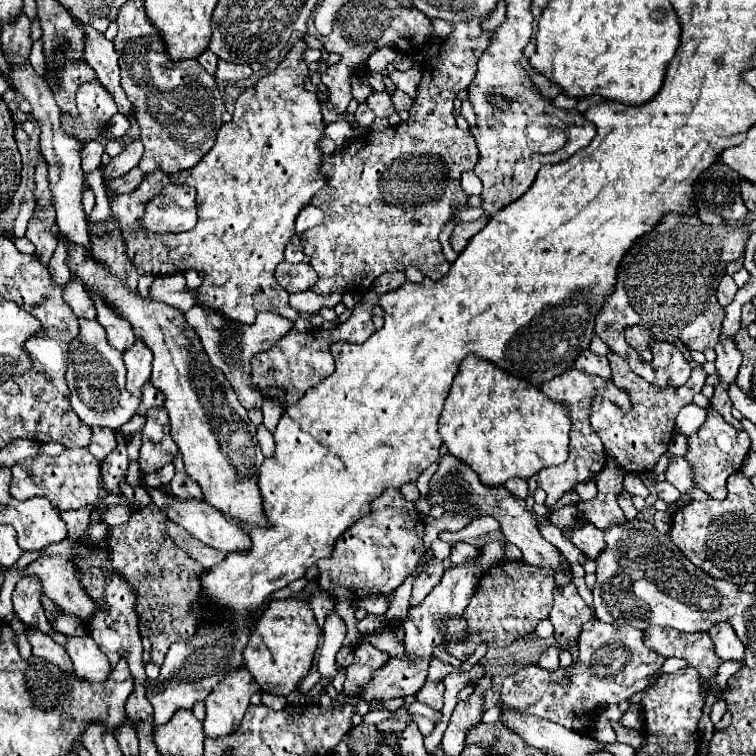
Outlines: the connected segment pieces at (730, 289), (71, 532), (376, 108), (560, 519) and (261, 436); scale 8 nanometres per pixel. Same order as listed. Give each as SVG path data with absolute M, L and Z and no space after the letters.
M724 275L722 281L720 281L720 285L718 285L718 293L716 293L718 303L720 303L722 307L730 305L732 299L734 299L734 295L736 295L736 291L738 291L738 287L736 287L734 279L732 279L730 275Z
M94 505L60 513L62 521L68 525L68 537L70 539L80 539L84 535L84 531L86 531L86 527L90 523L90 511L92 511L92 507Z
M374 91L366 101L368 101L368 107L376 113L376 117L384 117L384 119L388 119L390 115L396 113L390 91L380 91L380 93Z
M566 505L566 507L558 509L558 511L554 511L549 521L552 525L556 525L558 529L562 529L562 531L572 529L572 525L576 525L576 507L574 505Z
M258 425L257 437L263 455L266 455L266 457L272 455L272 453L274 453L274 439L272 439L272 433L270 433L264 425Z

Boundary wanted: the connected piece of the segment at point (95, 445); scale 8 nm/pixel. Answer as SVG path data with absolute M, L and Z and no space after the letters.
M92 427L92 439L90 439L90 453L98 459L104 461L104 457L108 453L112 453L112 449L116 447L116 437L112 429L104 429L104 427Z

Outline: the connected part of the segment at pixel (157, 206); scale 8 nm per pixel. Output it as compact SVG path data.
M166 185L152 201L144 203L144 229L152 233L188 231L198 221L196 189L188 185Z

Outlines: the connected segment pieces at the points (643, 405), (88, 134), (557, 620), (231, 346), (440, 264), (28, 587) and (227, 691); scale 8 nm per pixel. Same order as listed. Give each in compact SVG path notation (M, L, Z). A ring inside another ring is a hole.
M677 339L674 345L682 351L682 354L691 366L690 379L682 387L676 387L676 389L674 387L660 389L656 385L650 385L640 375L632 373L622 357L618 357L612 351L608 351L608 355L606 355L608 361L610 361L610 367L612 367L612 381L614 381L614 385L630 395L634 407L632 407L632 411L624 413L610 400L596 397L590 409L590 423L592 423L592 427L594 427L594 431L596 431L600 439L602 439L606 455L616 459L616 463L626 473L650 473L654 469L654 465L658 463L658 459L662 455L668 455L668 445L670 445L670 441L674 437L678 411L682 407L690 405L692 397L696 393L700 393L700 389L704 387L706 373L704 373L702 366L692 360L689 350L682 341Z
M92 81L79 87L76 103L78 117L68 119L68 115L62 115L62 125L64 131L70 131L70 135L76 137L80 143L88 143L94 137L102 135L110 117L118 113L112 95L100 85L100 81Z
M570 583L566 587L554 589L554 605L550 611L550 621L554 625L556 639L562 647L570 647L578 641L582 623L592 619L592 609L578 595L576 587Z
M194 305L192 311L186 311L186 321L188 321L188 325L196 327L196 331L202 339L204 351L208 353L212 365L224 371L224 375L232 383L242 407L246 407L246 409L262 407L264 395L252 383L252 359L258 353L262 353L264 349L270 349L276 341L280 341L280 337L284 337L290 331L292 321L288 321L276 313L258 313L258 317L252 325L244 325L244 323L236 323L232 319L224 319L216 311L208 311L204 305Z
M482 15L470 21L452 23L452 33L442 41L438 55L422 63L424 71L418 85L416 105L412 107L406 121L380 133L368 131L364 135L358 135L340 153L324 157L322 173L330 173L330 181L324 187L324 193L318 193L316 199L312 199L312 205L324 211L324 221L314 229L304 231L300 237L304 253L312 257L310 265L318 273L318 281L312 287L314 293L360 295L370 289L380 273L404 271L408 265L418 267L430 279L440 279L448 273L450 263L442 255L438 235L460 209L468 207L470 195L464 193L460 177L464 171L472 171L478 161L478 147L474 137L458 129L454 121L454 101L458 91L466 89L472 83L476 75L476 63L492 41L494 31L484 31L480 27L482 21L486 21L488 17L490 15Z
M28 575L18 581L14 593L12 593L12 603L14 603L14 613L20 617L24 625L36 625L38 629L44 629L44 633L52 633L48 619L44 615L44 607L40 603L42 599L42 583L36 575Z
M240 669L240 673L228 673L228 677L224 677L224 681L220 681L220 685L216 685L206 697L206 737L218 739L236 733L250 705L250 697L256 691L260 691L260 685L246 669Z

